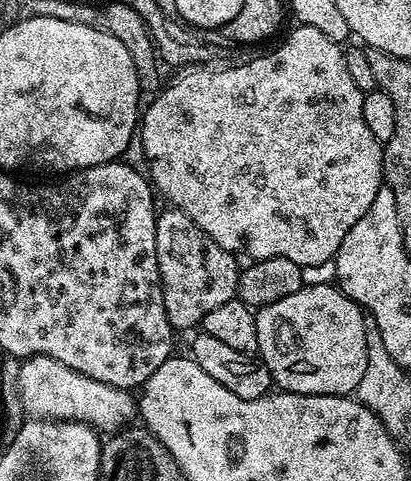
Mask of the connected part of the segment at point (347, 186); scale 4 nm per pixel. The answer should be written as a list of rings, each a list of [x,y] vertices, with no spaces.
[[[301,24],[293,27],[293,32],[284,40],[281,48],[268,52],[265,56],[256,56],[237,68],[224,68],[221,72],[204,72],[208,70],[192,70],[181,78],[177,84],[163,89],[155,97],[156,100],[142,112],[138,124],[138,144],[144,147],[144,156],[148,159],[147,175],[157,193],[168,199],[173,208],[182,210],[199,228],[206,230],[218,246],[227,252],[242,251],[250,254],[253,261],[266,258],[290,258],[290,262],[299,264],[305,270],[311,270],[315,264],[335,261],[336,251],[342,246],[342,238],[350,234],[350,226],[370,210],[370,202],[374,202],[374,194],[384,184],[384,149],[381,141],[370,134],[370,126],[366,126],[366,118],[362,118],[362,102],[364,93],[354,86],[354,78],[350,78],[350,70],[346,70],[344,48],[334,43],[326,34],[314,30],[314,26]]]

